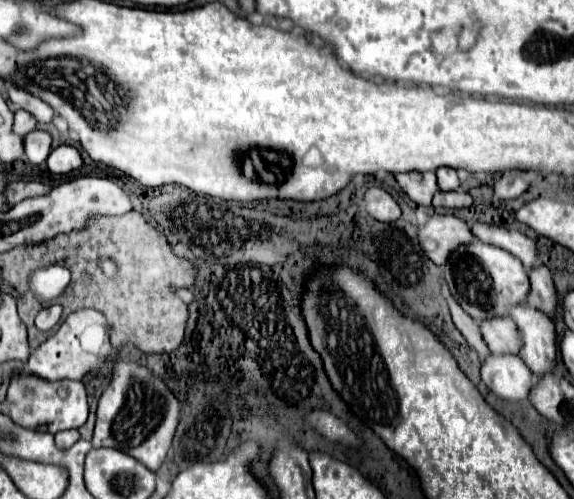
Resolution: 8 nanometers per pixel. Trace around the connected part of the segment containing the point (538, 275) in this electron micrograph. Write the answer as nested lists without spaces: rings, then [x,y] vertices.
[[[535,267],[529,271],[531,279],[531,293],[529,293],[529,307],[543,311],[547,317],[555,317],[557,309],[557,291],[553,285],[551,271],[547,267]]]

